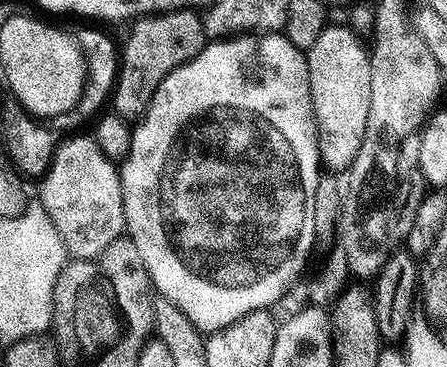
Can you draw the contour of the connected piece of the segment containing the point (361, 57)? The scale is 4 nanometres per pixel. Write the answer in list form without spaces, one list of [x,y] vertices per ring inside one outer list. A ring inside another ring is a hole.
[[[327,25],[316,44],[305,51],[310,77],[310,95],[314,105],[314,122],[318,125],[318,157],[330,170],[350,169],[360,144],[364,144],[364,128],[368,128],[368,100],[372,96],[370,56],[363,39],[349,25]]]

